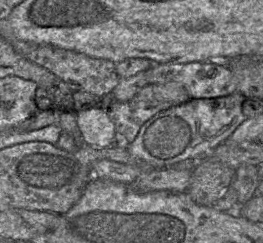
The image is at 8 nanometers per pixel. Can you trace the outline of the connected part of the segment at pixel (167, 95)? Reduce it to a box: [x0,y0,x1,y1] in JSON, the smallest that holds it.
[128,83,189,125]

